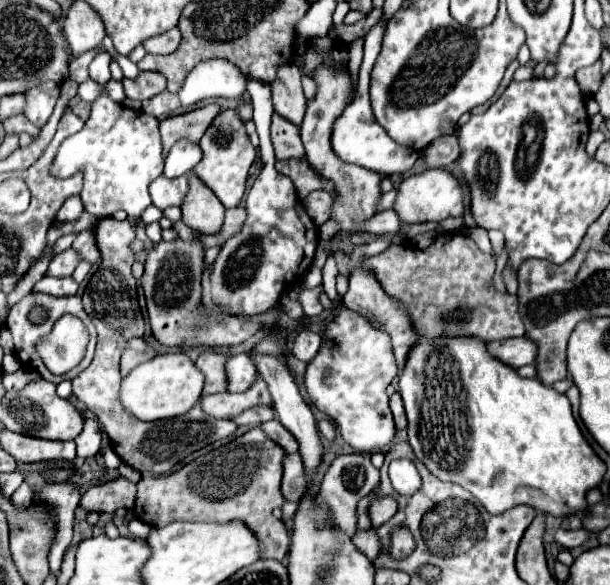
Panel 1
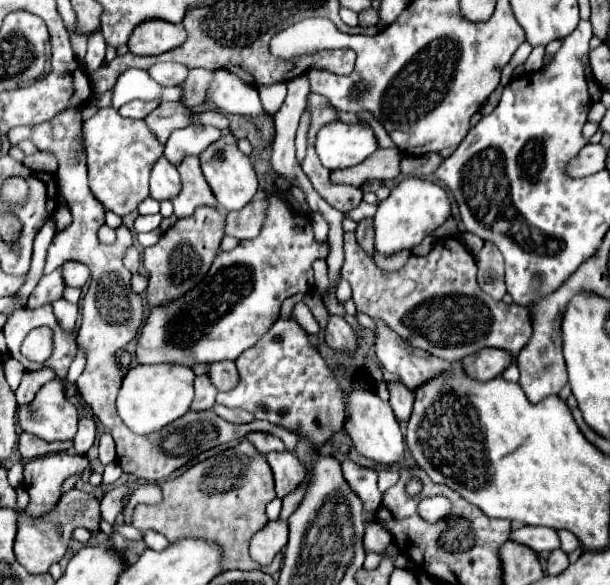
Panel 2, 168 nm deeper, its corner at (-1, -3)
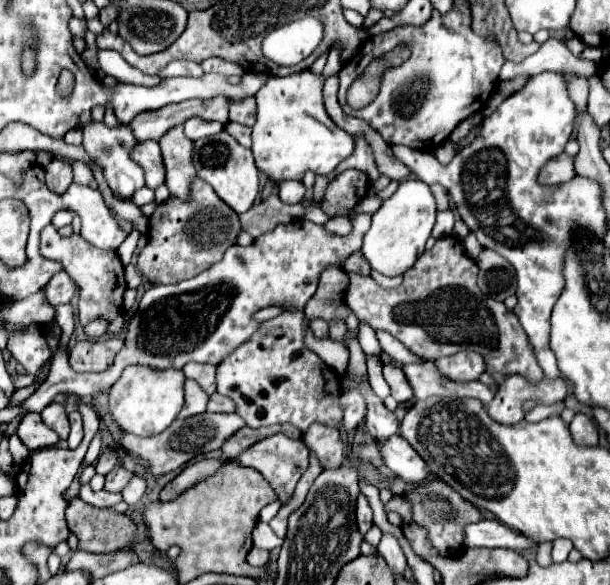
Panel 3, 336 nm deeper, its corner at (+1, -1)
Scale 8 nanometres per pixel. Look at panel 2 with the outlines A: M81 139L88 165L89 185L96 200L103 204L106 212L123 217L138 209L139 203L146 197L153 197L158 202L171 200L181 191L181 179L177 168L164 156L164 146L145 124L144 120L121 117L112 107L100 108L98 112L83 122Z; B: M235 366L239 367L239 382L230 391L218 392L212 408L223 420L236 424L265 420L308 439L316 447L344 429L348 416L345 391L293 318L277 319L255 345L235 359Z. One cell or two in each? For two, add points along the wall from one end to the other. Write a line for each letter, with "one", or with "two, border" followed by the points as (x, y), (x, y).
A: two, border (163, 156), (150, 169), (150, 195)
B: two, border (216, 404), (243, 408), (250, 411), (255, 418)

